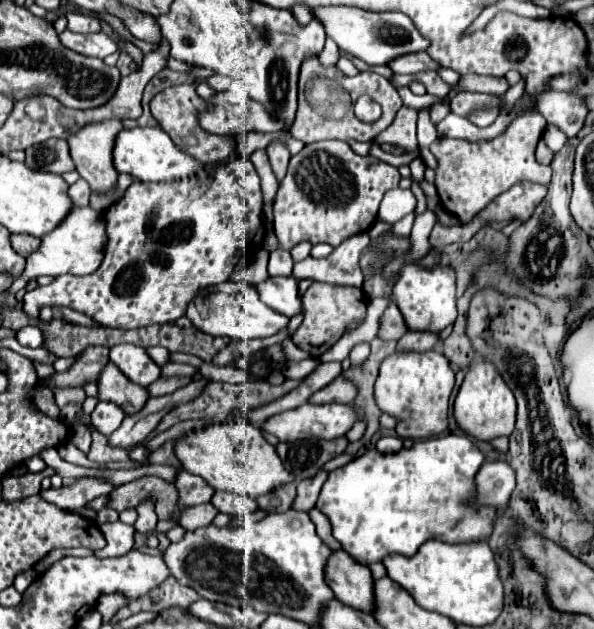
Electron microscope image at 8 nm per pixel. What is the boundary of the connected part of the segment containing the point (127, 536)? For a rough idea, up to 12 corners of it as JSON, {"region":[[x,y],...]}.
{"region":[[118,520],[98,526],[107,545],[99,558],[122,556],[132,549],[134,528]]}

